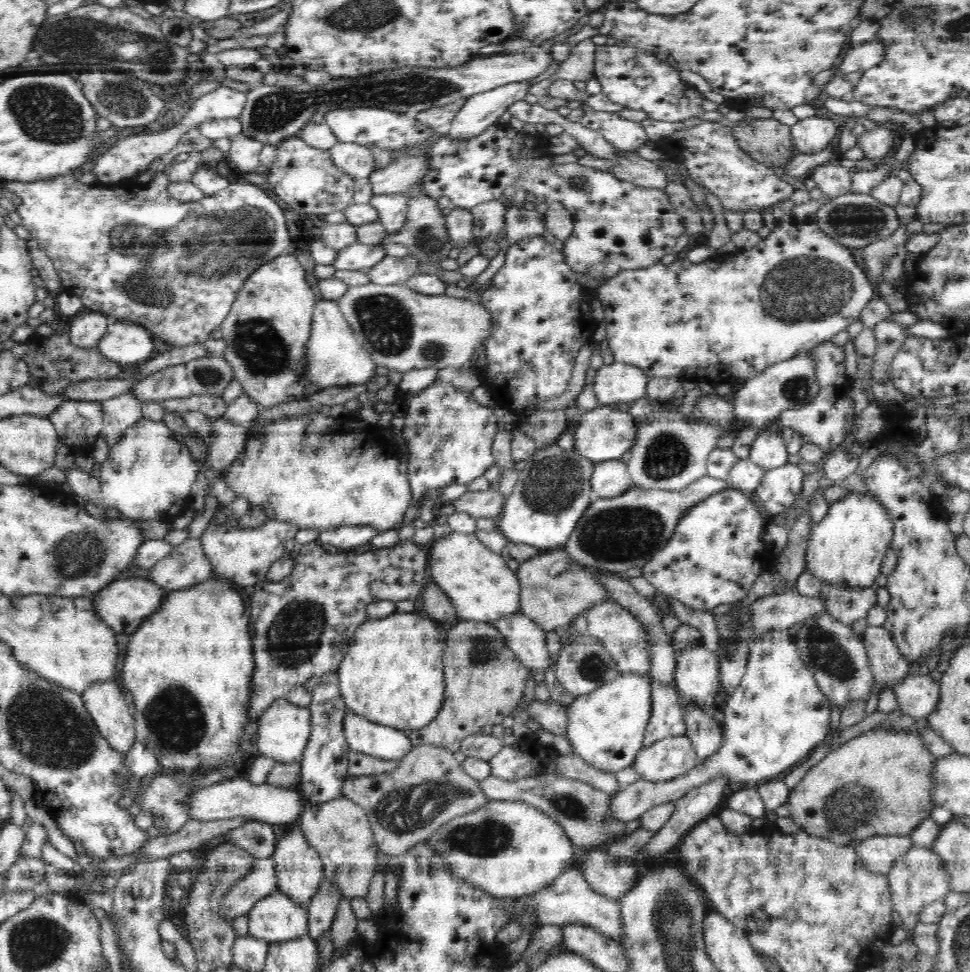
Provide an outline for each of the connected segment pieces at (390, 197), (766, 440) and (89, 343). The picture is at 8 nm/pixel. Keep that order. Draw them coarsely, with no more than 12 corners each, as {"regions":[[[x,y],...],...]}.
{"regions":[[[372,194],[369,201],[392,236],[404,228],[408,201],[401,194]],[[762,428],[749,459],[770,470],[788,464],[779,430]],[[85,310],[69,326],[71,341],[96,347],[109,321],[104,313]]]}

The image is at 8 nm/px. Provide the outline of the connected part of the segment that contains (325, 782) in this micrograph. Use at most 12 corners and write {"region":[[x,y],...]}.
{"region":[[336,672],[311,686],[311,734],[296,789],[343,796],[350,748]]}

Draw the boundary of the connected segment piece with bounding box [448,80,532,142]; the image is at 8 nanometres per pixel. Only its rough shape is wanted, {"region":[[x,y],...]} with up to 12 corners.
{"region":[[531,81],[468,97],[448,126],[452,140],[486,132]]}

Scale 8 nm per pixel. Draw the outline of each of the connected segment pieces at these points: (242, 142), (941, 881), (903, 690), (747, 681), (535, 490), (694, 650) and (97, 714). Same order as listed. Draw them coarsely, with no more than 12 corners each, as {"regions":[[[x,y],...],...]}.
{"regions":[[[241,132],[231,139],[227,163],[236,175],[254,172],[264,145]],[[912,847],[887,874],[903,928],[944,899],[950,875],[932,849]],[[915,673],[893,686],[898,709],[915,719],[936,710],[939,683]],[[792,642],[749,647],[720,751],[675,780],[612,794],[639,819],[716,780],[768,782],[831,733]],[[537,449],[498,530],[562,549],[586,508],[594,463]],[[703,643],[680,650],[675,686],[687,702],[714,710],[720,656]],[[112,680],[81,694],[87,712],[111,748],[135,744],[135,721]]]}

